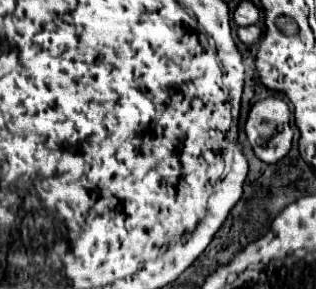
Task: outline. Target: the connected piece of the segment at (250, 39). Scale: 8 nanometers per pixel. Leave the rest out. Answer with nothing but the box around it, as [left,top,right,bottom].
[235,26,261,44]

